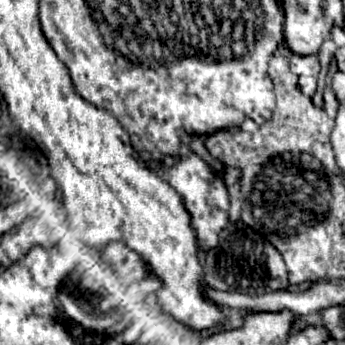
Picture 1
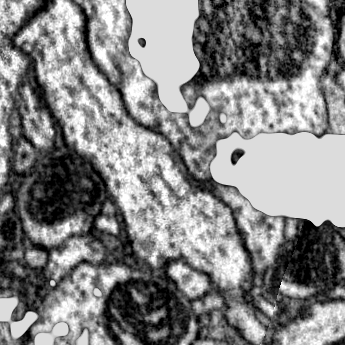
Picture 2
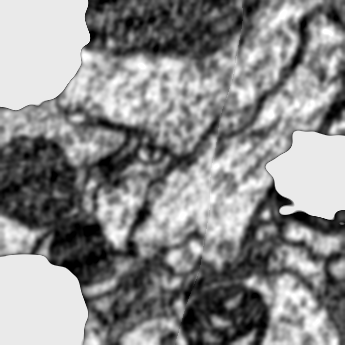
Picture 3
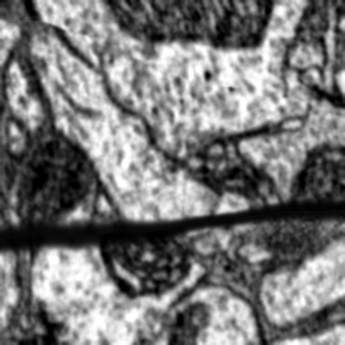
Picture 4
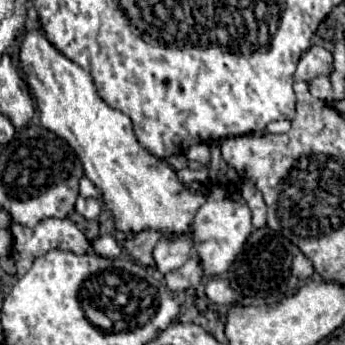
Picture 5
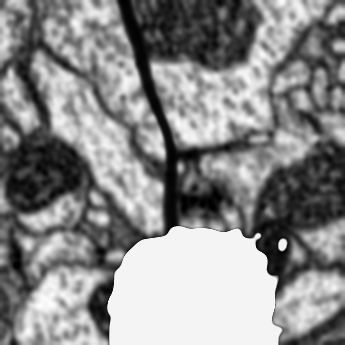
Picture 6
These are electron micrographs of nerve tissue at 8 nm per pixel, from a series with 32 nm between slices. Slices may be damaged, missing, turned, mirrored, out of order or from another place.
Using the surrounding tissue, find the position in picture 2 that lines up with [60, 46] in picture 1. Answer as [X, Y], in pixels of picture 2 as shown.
[111, 70]

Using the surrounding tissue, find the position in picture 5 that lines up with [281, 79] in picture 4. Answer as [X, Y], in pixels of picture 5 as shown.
[292, 90]

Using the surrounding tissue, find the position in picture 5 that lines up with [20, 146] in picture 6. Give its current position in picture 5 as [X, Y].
[14, 135]

